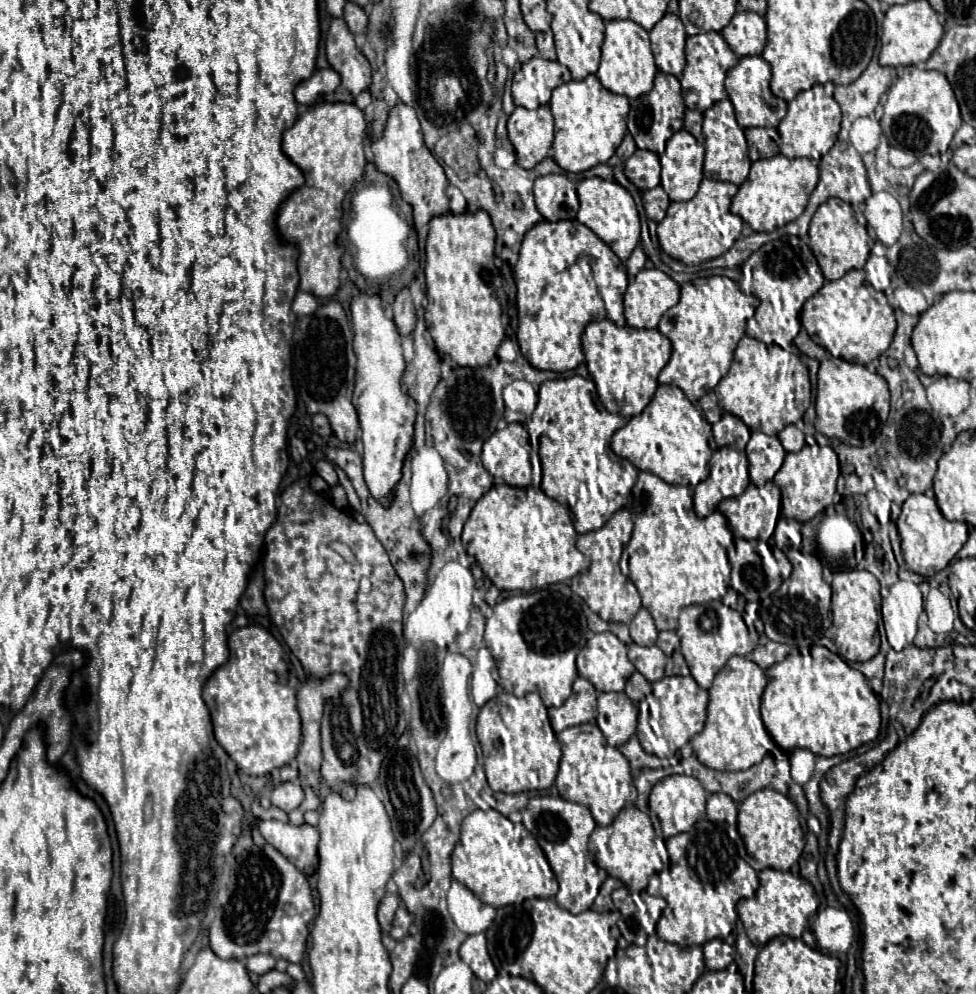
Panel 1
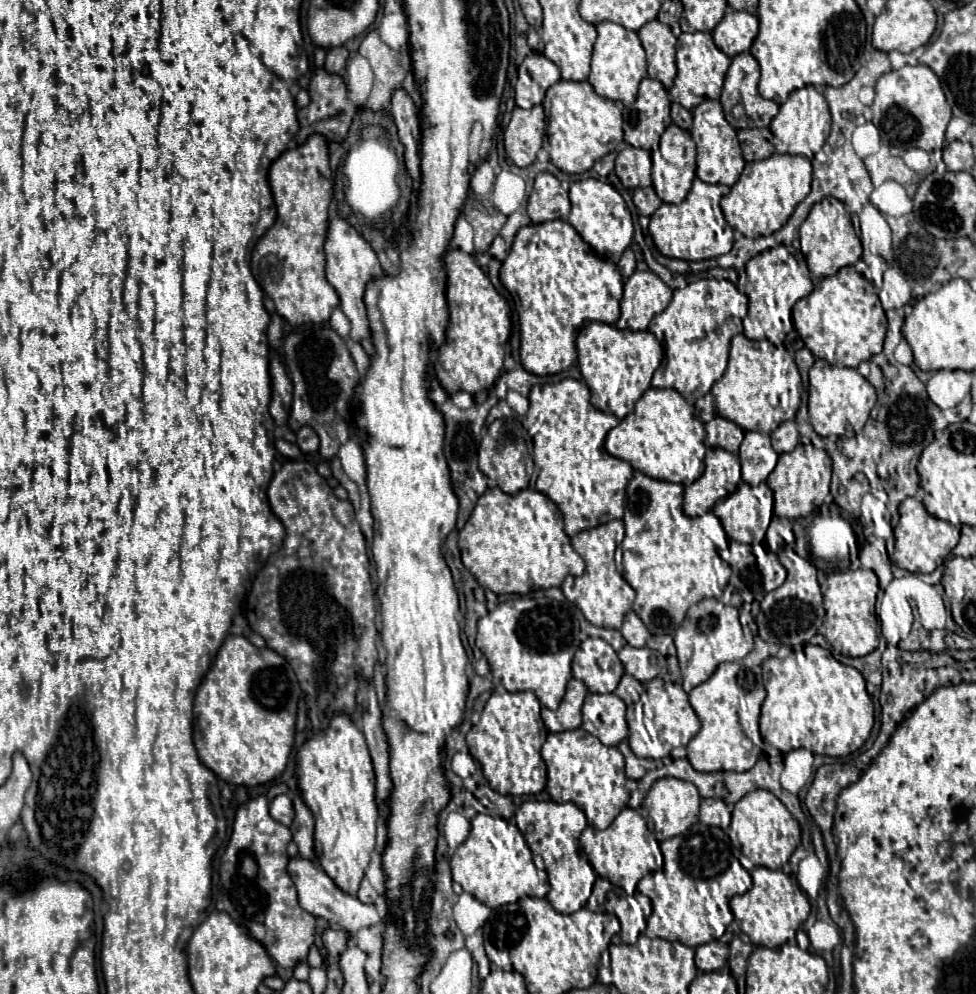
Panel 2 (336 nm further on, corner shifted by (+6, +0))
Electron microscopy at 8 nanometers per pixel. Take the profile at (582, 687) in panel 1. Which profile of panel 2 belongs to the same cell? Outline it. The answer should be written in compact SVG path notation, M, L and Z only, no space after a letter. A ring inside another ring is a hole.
M571 679L567 683L567 693L559 705L557 711L551 709L541 709L541 717L545 721L545 727L551 733L567 731L567 729L577 729L581 725L581 707L587 695L587 687L579 679Z

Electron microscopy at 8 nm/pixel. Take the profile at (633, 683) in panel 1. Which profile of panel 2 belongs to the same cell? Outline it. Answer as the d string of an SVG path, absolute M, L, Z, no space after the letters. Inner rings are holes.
M624 674L615 689L615 695L621 697L627 705L633 705L640 700L643 686L639 681L635 681L631 675Z

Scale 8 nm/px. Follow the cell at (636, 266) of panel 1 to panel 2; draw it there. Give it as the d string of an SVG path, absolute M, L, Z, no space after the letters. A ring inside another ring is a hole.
M627 249L623 253L623 257L617 263L617 269L619 269L619 273L621 273L623 279L629 279L633 275L633 271L635 271L635 255L633 255L631 249Z

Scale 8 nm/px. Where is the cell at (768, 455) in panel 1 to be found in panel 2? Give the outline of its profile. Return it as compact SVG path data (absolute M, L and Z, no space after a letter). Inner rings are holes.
M745 431L745 439L739 449L739 459L743 467L743 481L749 485L759 485L775 469L777 453L771 447L771 439L765 433Z

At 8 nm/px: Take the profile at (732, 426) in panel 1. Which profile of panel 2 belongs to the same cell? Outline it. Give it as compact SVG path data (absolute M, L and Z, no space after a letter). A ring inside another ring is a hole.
M715 417L709 423L705 423L705 431L707 431L707 441L711 447L721 447L725 451L737 453L739 445L743 441L743 429L723 417Z

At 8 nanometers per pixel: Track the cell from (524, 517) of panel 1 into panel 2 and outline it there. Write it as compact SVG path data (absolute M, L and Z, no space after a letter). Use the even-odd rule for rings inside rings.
M499 487L487 489L465 527L459 531L459 549L463 565L475 575L481 587L491 589L493 593L517 593L525 595L533 589L549 589L549 587L561 587L567 575L581 575L585 571L585 561L581 555L575 553L571 547L571 539L563 531L563 515L557 509L557 505L543 493L523 489L517 495L507 495Z

